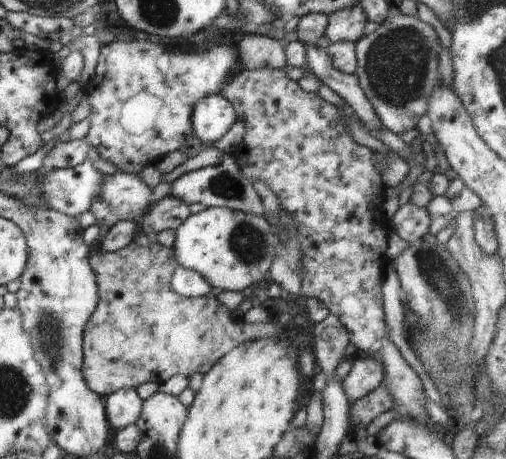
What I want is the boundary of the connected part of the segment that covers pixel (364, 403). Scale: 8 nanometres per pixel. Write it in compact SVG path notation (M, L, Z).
M382 384L352 404L350 426L355 424L360 431L365 430L370 422L390 409L393 409L393 398Z

